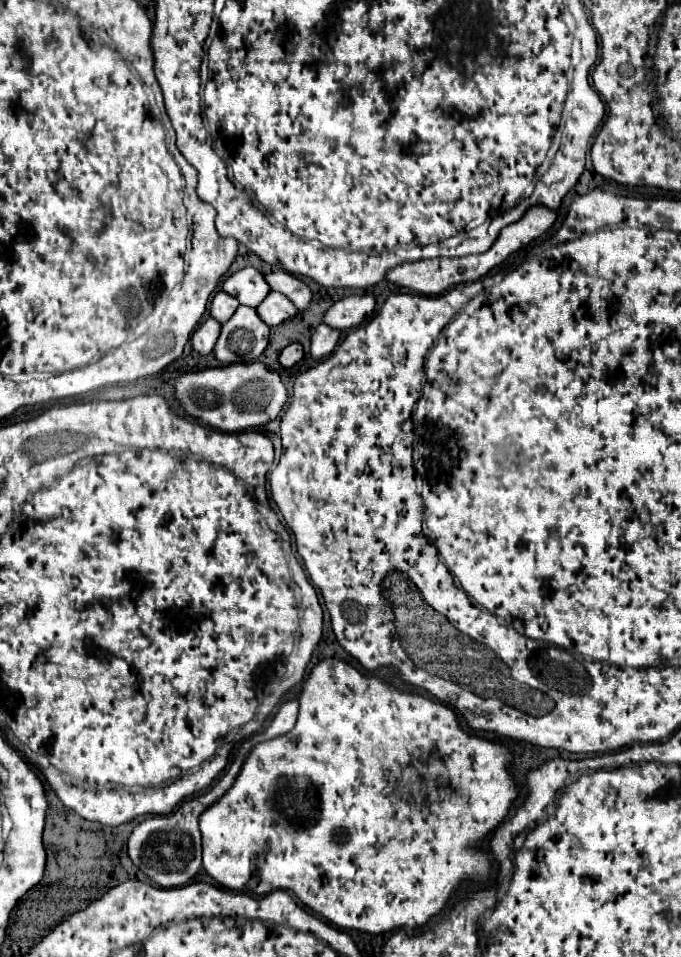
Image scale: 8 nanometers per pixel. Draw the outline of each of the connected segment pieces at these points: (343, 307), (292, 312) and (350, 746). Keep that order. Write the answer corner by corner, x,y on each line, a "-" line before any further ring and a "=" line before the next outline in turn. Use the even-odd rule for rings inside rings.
348,296
342,298
340,302
336,302
324,316
324,322
332,328
338,330
348,330
348,328
356,328
364,322
368,322
374,314
374,306
376,300
372,296
=
270,292
266,296
266,300
256,308
260,318
268,324
268,326
278,326
288,318
294,318
298,314
298,308
284,296
278,292
=
324,658
312,668
312,672
308,674
308,678
302,686
300,714
298,714
296,726
284,736
278,736
278,738
272,738
266,742
258,742
246,756
242,770
240,770
238,778
234,780
232,788
222,798
218,798
214,804
210,804
208,810
204,810
204,814
200,814
202,866
208,876
212,876
220,886
224,886
228,890
252,892
252,894
260,894
260,896
274,892
278,888
288,890
304,906
314,910
316,914
324,916
328,922
332,922
338,928
360,930
360,932
368,932
368,934
384,934
384,932
398,930
398,928
416,930
420,926
426,926
434,916
438,916
446,908
448,898
452,898
452,894
456,894
462,884
466,884
466,882
486,884
490,880
492,860
488,856
488,850
484,848
484,840
488,834
492,834
494,824
498,826
508,816
514,800
520,794
520,786
516,784
516,780
512,776
512,764
514,764
512,752
506,746
496,744
484,736
478,736
478,742
472,742
472,736
476,736
476,734
462,728
458,714
452,708
448,708
446,704
442,704
438,700
430,700
428,696
416,694
410,688
398,688
398,686
390,684
386,678
380,678
370,672
362,672
362,670
354,668
346,660
-
430,752
432,754
438,752
440,758
446,762
449,782
444,786
438,786
439,798
434,804
428,806
420,798
412,797
413,787
410,784
402,783
402,772
406,764
410,764
412,756
426,760
430,756
-
391,792
396,795
395,804
391,803
-
264,848
268,848
268,850
266,850
264,862
258,866
258,854
264,852
-
318,866
324,868
324,874
328,876
328,884
322,884
322,874
318,872

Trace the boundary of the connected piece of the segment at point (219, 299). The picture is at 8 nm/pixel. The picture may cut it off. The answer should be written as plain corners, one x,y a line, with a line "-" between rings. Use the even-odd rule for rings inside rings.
220,290
220,292
216,292
216,296
214,296
214,300
212,300
210,316
224,324
226,320
232,318
232,314
236,312
238,306
240,306
240,302
238,302
234,296
230,296
230,294
226,294
224,290

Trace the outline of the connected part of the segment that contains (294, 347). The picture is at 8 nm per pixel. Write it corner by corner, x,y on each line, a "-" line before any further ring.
294,342
294,344
290,344
290,346
286,346
284,350
282,350
282,354
280,354
280,364
284,366
284,368
292,368
298,360
302,360
302,356
304,356
304,350
302,350
302,344
298,344
298,342

